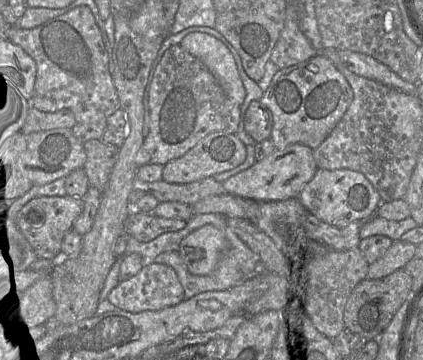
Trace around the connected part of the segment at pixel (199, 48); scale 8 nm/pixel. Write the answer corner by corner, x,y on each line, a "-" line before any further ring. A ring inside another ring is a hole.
194,32
186,35
180,45
210,70
230,99
239,106
243,103
245,88
234,57
224,43
207,33

